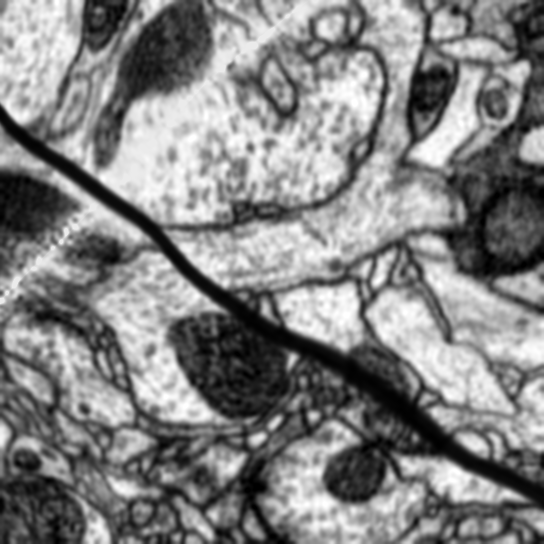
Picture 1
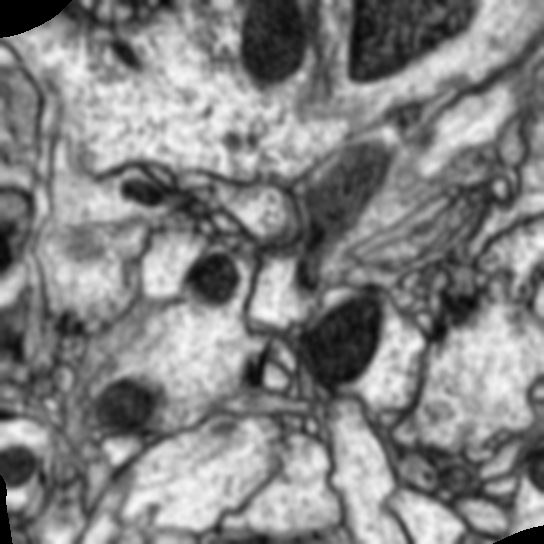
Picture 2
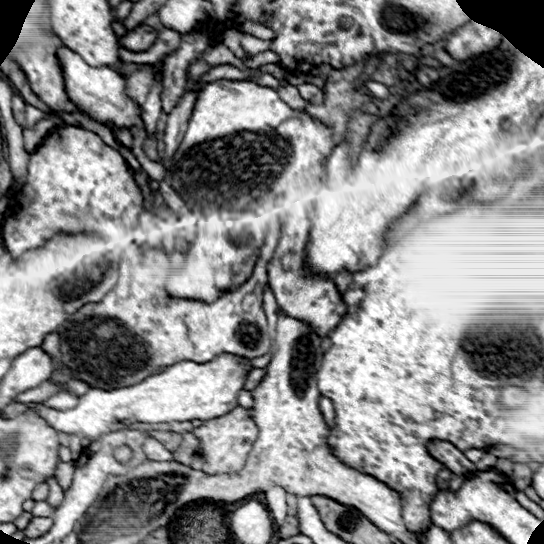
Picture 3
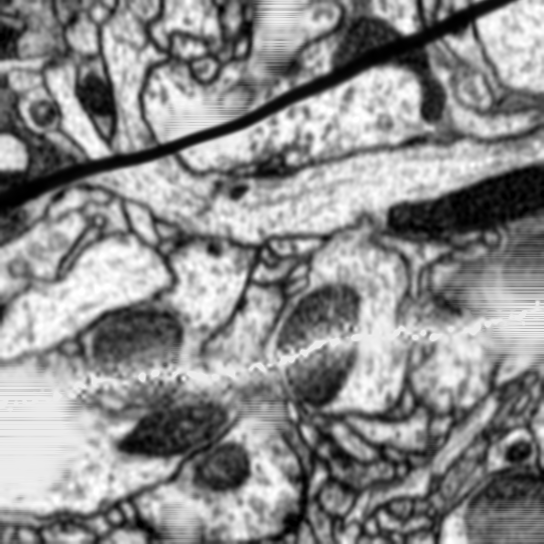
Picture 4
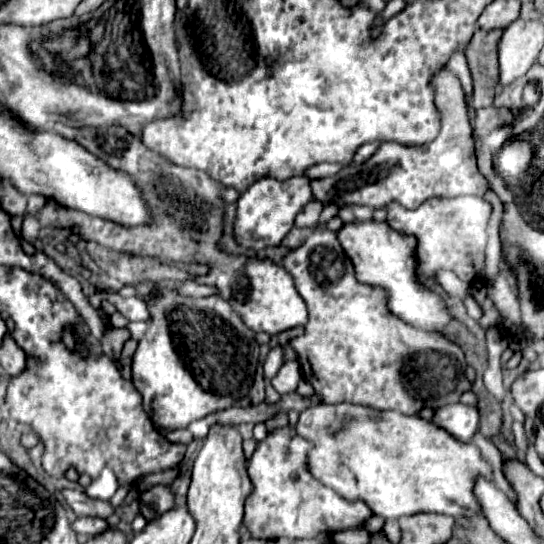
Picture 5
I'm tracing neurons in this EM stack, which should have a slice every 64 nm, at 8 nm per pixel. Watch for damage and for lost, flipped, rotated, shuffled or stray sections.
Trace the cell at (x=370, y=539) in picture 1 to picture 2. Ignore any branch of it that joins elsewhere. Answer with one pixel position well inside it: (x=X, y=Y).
(x=301, y=497)

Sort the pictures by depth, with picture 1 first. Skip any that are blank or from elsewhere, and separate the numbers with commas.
1, 4, 3, 5, 2

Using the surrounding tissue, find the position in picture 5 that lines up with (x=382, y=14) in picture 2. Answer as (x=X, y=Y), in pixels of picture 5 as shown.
(x=116, y=39)

